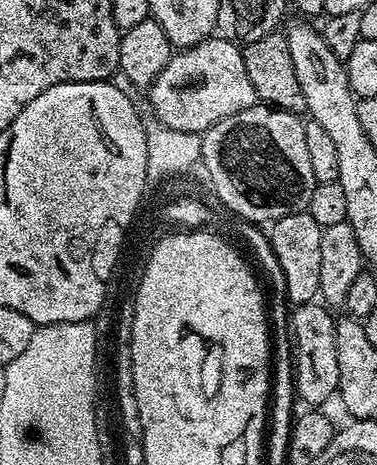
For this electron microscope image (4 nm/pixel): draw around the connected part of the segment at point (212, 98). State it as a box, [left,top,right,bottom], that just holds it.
[148,34,256,134]

